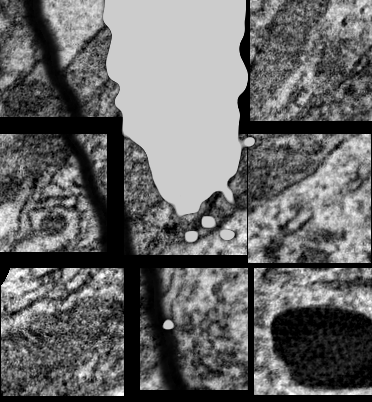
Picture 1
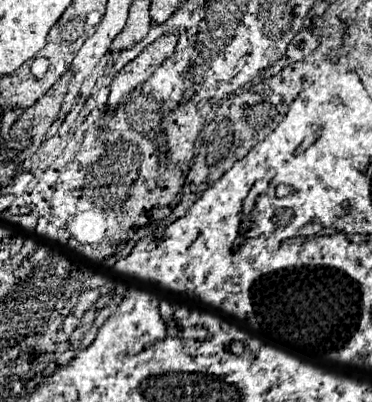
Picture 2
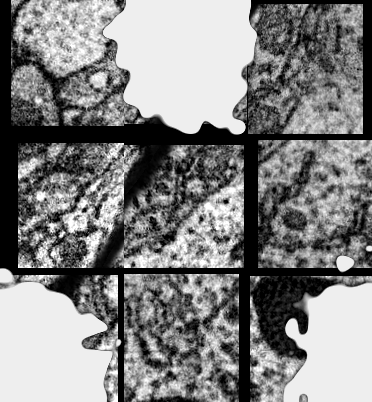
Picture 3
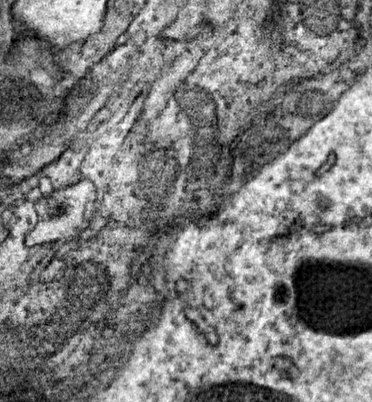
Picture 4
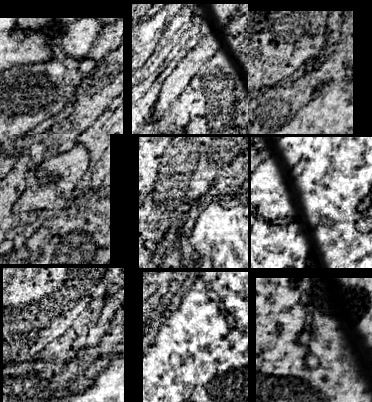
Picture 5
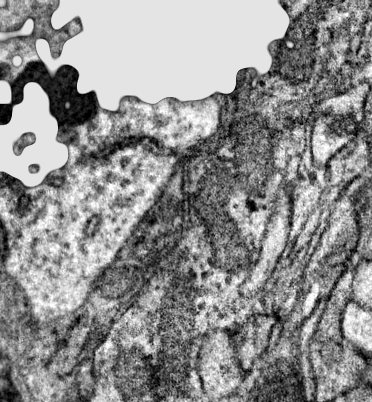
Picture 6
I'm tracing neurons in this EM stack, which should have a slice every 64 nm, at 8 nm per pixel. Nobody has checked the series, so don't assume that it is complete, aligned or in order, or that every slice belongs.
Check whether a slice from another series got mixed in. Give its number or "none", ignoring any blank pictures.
none

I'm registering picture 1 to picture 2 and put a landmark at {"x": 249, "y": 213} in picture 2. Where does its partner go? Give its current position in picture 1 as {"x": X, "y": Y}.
{"x": 277, "y": 250}

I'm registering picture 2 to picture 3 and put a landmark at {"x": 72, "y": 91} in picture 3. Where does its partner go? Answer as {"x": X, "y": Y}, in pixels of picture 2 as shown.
{"x": 18, "y": 85}

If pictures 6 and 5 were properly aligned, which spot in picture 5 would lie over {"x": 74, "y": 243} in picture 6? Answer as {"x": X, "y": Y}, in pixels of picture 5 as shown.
{"x": 320, "y": 157}

